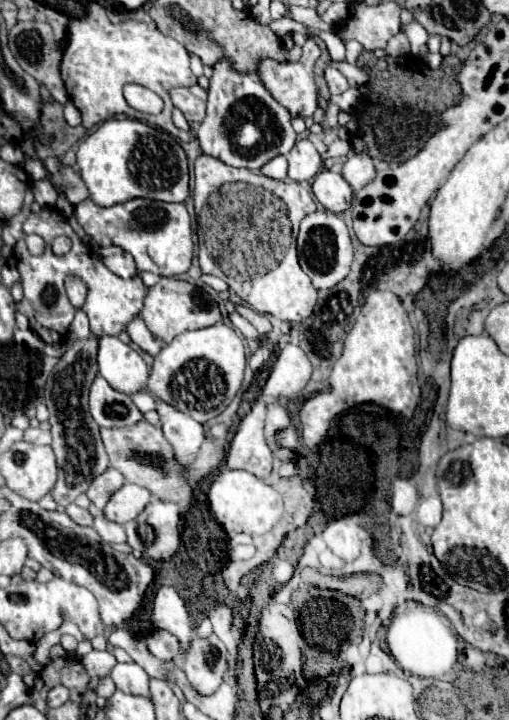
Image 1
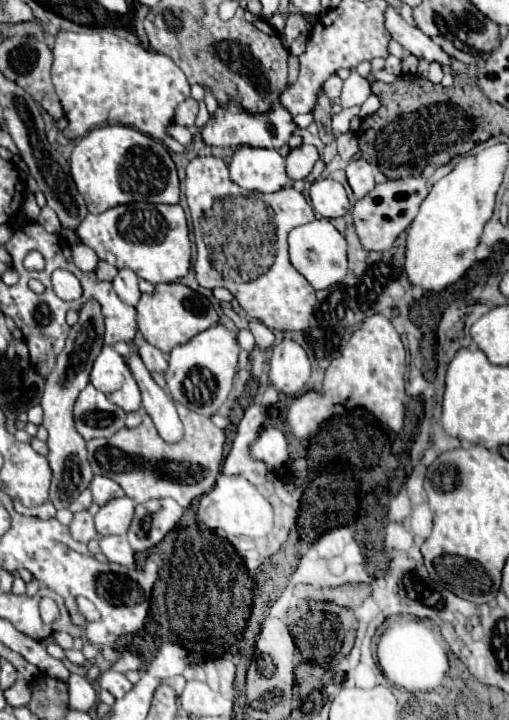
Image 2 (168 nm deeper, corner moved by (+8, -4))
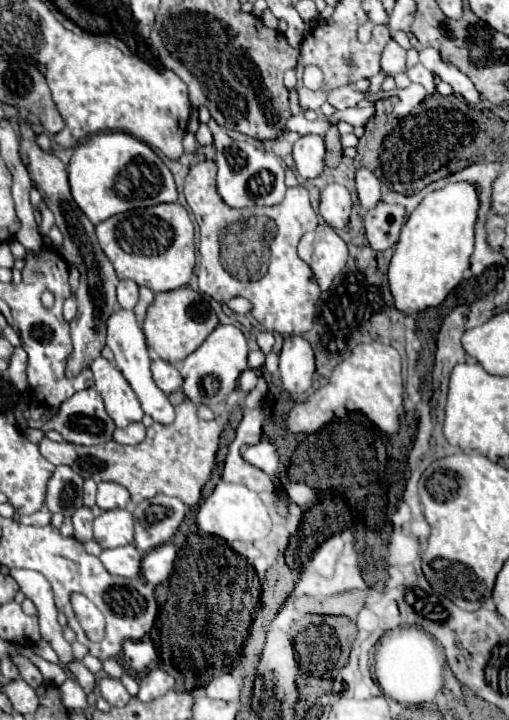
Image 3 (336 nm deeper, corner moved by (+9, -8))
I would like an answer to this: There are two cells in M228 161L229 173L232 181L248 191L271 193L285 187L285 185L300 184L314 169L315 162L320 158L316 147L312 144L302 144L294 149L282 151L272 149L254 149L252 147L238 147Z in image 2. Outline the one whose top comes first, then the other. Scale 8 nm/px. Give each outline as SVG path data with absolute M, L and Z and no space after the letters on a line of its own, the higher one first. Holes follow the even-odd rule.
M302 144L287 150L284 158L288 179L294 184L300 184L301 180L307 178L312 172L319 156L318 150L312 144Z
M238 147L228 161L229 173L232 181L248 191L271 193L292 184L286 172L285 158L282 151L272 149L254 149L252 147Z

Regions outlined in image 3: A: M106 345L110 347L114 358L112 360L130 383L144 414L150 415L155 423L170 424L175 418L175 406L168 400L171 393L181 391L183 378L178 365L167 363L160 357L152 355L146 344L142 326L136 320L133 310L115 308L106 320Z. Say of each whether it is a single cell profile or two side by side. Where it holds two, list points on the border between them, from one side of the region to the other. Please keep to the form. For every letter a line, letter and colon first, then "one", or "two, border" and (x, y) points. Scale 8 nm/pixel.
A: two, border (152, 355), (150, 357), (150, 373), (153, 382), (167, 396)

